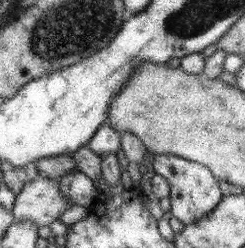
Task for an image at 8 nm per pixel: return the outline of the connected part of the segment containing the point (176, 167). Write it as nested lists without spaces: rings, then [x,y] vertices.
[[[158,153],[154,155],[153,167],[156,174],[164,177],[170,185],[169,194],[172,216],[184,225],[195,223],[218,206],[223,197],[218,187],[219,181],[214,178],[209,168],[199,162],[192,162],[179,156]]]

